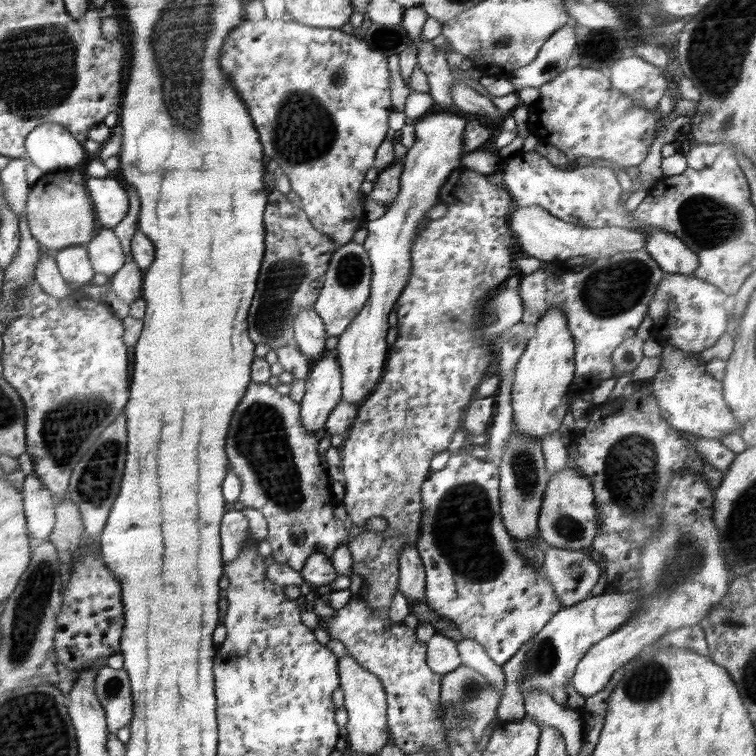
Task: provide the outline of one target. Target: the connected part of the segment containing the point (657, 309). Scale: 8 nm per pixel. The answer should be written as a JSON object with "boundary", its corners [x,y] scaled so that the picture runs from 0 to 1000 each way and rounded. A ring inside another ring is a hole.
{"boundary":[[[886,362],[873,370],[861,399],[858,418],[865,425],[860,444],[873,456],[893,456],[905,467],[927,467],[939,460],[960,437],[963,413],[952,407],[963,394],[942,374],[910,362]]]}

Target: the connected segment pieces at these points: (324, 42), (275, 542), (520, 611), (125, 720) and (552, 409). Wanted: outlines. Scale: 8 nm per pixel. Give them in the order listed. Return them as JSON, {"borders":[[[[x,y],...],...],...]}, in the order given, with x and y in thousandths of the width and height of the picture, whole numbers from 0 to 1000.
{"borders":[[[[389,25],[325,26],[300,49],[291,91],[323,127],[333,161],[344,177],[349,204],[381,234],[413,299],[437,313],[447,327],[466,319],[474,299],[484,296],[484,269],[476,257],[481,230],[496,218],[497,198],[512,185],[516,138],[513,77],[485,61],[481,50],[446,37],[418,37]]],[[[356,505],[328,509],[317,542],[312,542],[312,553],[307,553],[307,574],[302,577],[302,606],[307,606],[307,622],[320,638],[315,661],[323,671],[336,671],[349,681],[353,690],[353,710],[358,720],[358,735],[365,745],[402,753],[407,738],[418,730],[429,735],[439,735],[442,728],[458,714],[460,694],[447,689],[440,681],[442,656],[439,636],[434,631],[434,611],[421,601],[421,582],[410,577],[397,558],[399,538],[382,524],[370,524],[365,513]]],[[[606,598],[597,602],[590,616],[583,623],[571,627],[571,632],[566,632],[566,638],[561,636],[561,669],[566,669],[566,675],[561,675],[561,701],[556,704],[556,710],[550,716],[550,725],[556,731],[556,738],[562,753],[563,783],[562,795],[570,804],[571,810],[595,817],[603,824],[606,833],[614,843],[628,847],[640,854],[643,865],[651,872],[653,878],[664,881],[669,878],[693,849],[698,849],[713,833],[725,825],[725,821],[745,804],[734,779],[728,772],[728,767],[722,765],[721,757],[716,751],[706,751],[704,746],[683,729],[677,712],[669,704],[669,693],[664,684],[664,656],[660,653],[661,622],[656,608],[632,608],[632,604],[622,603],[619,599]]],[[[143,880],[127,893],[127,918],[142,947],[142,963],[152,972],[171,959],[177,947],[177,921],[168,886],[151,885]]],[[[735,405],[724,407],[724,414],[705,434],[705,443],[680,488],[676,519],[680,571],[709,578],[712,583],[717,585],[722,574],[738,570],[738,563],[749,548],[749,513],[754,511],[757,497],[759,497],[759,476],[757,474],[759,474],[759,448],[751,435],[750,415]]]]}

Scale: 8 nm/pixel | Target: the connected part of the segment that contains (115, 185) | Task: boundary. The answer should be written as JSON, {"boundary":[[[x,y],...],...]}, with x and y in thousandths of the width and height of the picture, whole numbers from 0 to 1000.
{"boundary":[[[119,235],[115,247],[126,266],[132,296],[140,303],[149,303],[161,294],[171,275],[167,249],[151,235]]]}

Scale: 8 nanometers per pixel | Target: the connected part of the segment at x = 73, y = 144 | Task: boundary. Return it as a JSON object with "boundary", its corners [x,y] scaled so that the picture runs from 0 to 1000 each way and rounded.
{"boundary":[[[74,163],[50,167],[38,179],[36,194],[38,198],[38,209],[42,212],[42,216],[49,217],[57,225],[57,230],[61,230],[61,228],[77,228],[77,225],[101,222],[114,209],[114,201],[108,196],[108,190],[101,185],[99,179],[89,168]]]}

